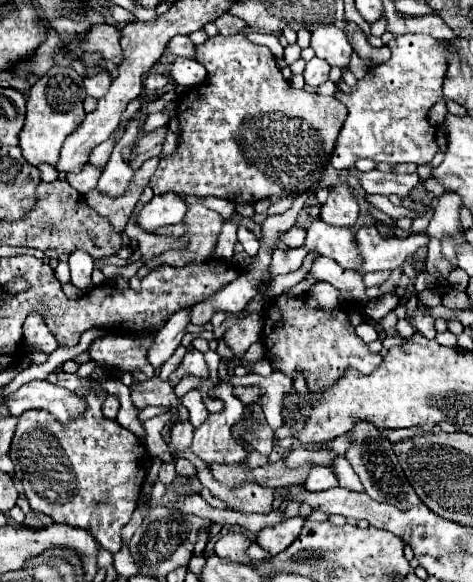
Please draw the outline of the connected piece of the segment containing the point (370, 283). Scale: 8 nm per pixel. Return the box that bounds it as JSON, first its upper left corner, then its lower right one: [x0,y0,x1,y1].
[363,271,391,288]

